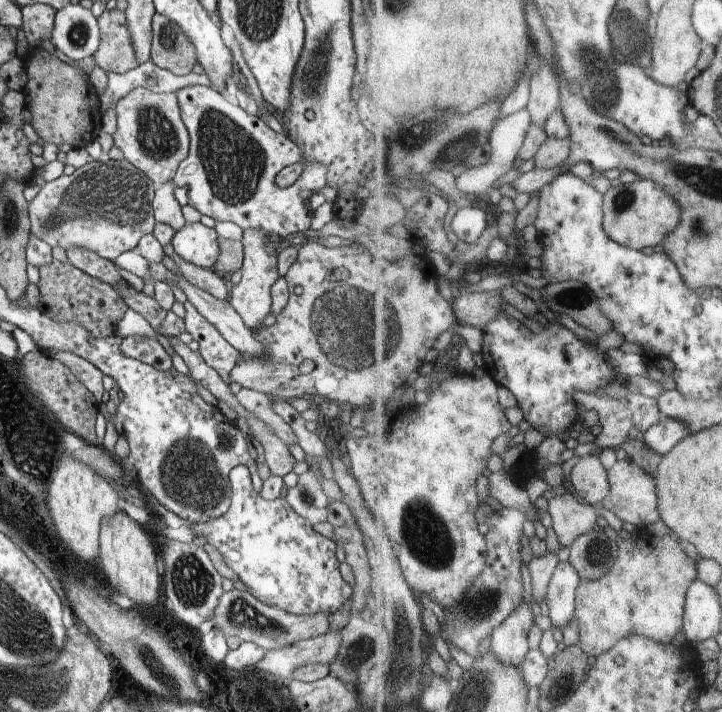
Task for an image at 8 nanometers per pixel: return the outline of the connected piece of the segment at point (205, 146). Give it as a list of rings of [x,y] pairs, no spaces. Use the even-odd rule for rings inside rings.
[[[205,85],[186,86],[177,90],[176,98],[180,107],[182,122],[189,132],[188,156],[176,169],[175,186],[188,188],[188,204],[201,214],[214,218],[215,222],[230,221],[244,230],[260,230],[268,237],[278,240],[290,234],[310,230],[313,212],[308,201],[313,194],[326,185],[328,170],[320,162],[308,162],[300,148],[285,133],[276,134],[260,118],[248,114],[228,95]],[[304,164],[304,172],[293,179],[287,187],[276,184],[276,176],[287,166]]]

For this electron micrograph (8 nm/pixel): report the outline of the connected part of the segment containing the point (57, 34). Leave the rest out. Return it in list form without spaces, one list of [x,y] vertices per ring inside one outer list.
[[[70,4],[56,11],[51,42],[70,60],[93,56],[100,46],[100,26],[90,9]]]

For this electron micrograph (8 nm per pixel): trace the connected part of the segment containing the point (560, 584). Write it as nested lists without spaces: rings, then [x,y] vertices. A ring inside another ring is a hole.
[[[562,561],[549,588],[547,604],[552,622],[563,628],[577,618],[578,596],[584,577],[572,561]]]

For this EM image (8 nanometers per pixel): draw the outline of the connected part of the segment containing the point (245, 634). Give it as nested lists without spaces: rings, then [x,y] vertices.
[[[244,588],[232,589],[220,596],[220,604],[212,616],[213,628],[218,628],[226,638],[239,638],[241,642],[254,642],[264,650],[280,649],[303,639],[328,632],[329,614],[292,614],[262,602]]]

